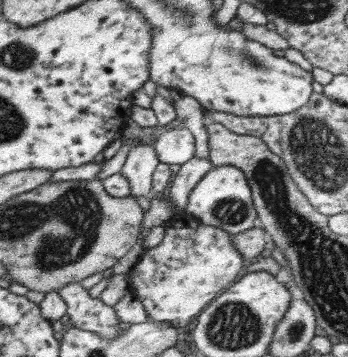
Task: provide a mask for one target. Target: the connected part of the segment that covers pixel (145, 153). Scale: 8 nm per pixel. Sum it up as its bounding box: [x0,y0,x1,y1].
[121,143,161,199]

